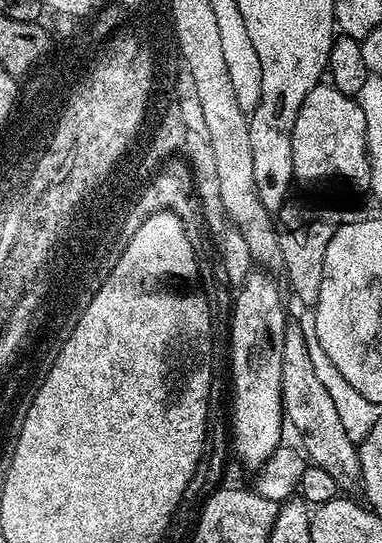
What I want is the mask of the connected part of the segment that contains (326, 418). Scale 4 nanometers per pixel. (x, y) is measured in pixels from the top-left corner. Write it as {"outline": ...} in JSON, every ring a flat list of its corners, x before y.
{"outline":[[295,323,288,324,285,331,285,343,281,351,281,391,283,392,283,411,285,421,288,426,295,428,295,433,299,436,298,444,305,454,306,460,312,465,321,467,328,475,333,475,337,479,340,490,351,491,360,484,363,472,361,471,361,459,359,458,358,444,347,433,345,423,341,423,341,418,337,416,337,407,333,404,333,399,329,396,329,391,321,384,321,379,313,371,313,363,309,360,309,347,307,346,308,334,303,334,303,329]]}

